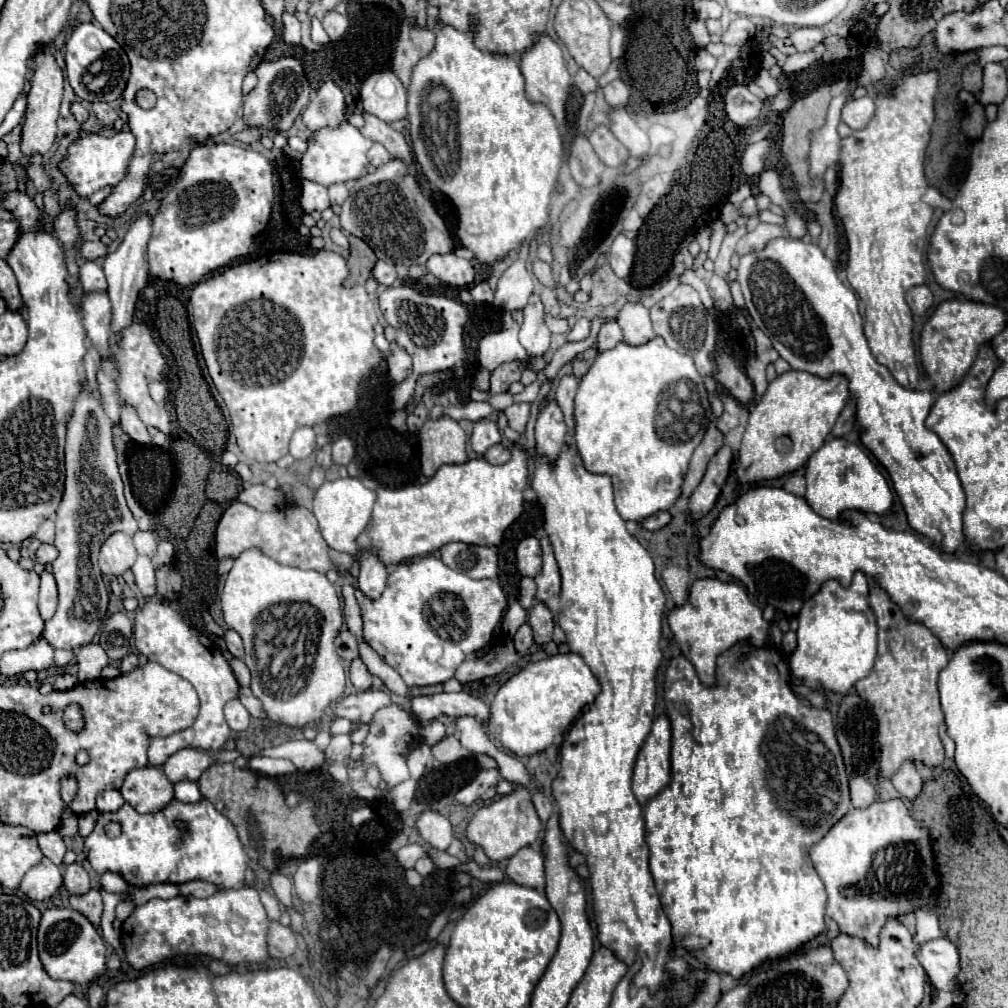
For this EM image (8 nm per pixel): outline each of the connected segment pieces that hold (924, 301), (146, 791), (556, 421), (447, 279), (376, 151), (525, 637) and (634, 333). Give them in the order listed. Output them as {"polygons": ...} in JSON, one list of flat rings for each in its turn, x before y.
{"polygons":[[[927,285,912,287,906,295,906,301,914,315,924,315,932,307,932,292]],[[152,765,130,771,120,793,140,813,158,813,174,799,172,783]],[[550,401,544,405,536,421,536,455,550,459,550,467,552,467,564,443,566,443,564,417,556,401]],[[454,253,432,255,426,261,426,269,440,281,454,287,470,287,474,283,474,265,466,259,456,257]],[[374,143,372,147,370,147,370,151,368,151,368,161,374,165,374,167,380,167,380,165,384,165,384,163,388,163,392,159,392,155,386,151,386,147,384,145,380,145,380,143]],[[528,623,520,625,520,629,518,629,516,635,514,635,514,643,516,643,516,649,518,649,520,653,526,653,528,647,534,643,534,639,532,639,532,627,530,627]],[[626,303,618,313,618,325,624,333,624,343,644,345,654,337,650,313,640,303]]]}

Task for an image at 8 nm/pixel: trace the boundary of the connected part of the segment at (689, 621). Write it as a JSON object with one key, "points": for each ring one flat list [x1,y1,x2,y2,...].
{"points":[[700,579,690,589,690,599,686,605,672,609,668,615,668,625,674,633,682,655,694,665,700,683,712,687,716,683,716,657,738,643,750,647,764,647,768,641,768,621,764,621,762,611,748,599,744,587,736,581,720,579]]}

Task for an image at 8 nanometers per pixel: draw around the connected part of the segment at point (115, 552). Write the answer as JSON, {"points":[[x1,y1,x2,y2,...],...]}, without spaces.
{"points":[[114,533,104,541,100,549,100,569,104,575,120,577,134,565,136,557,138,553,132,537,126,533]]}

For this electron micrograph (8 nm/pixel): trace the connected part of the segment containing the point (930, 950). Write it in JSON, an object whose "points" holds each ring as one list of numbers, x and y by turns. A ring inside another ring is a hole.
{"points":[[934,939,918,945,918,961,924,967,930,983,942,991,956,991,958,989,958,969,960,969,960,955,956,945,950,939]]}

